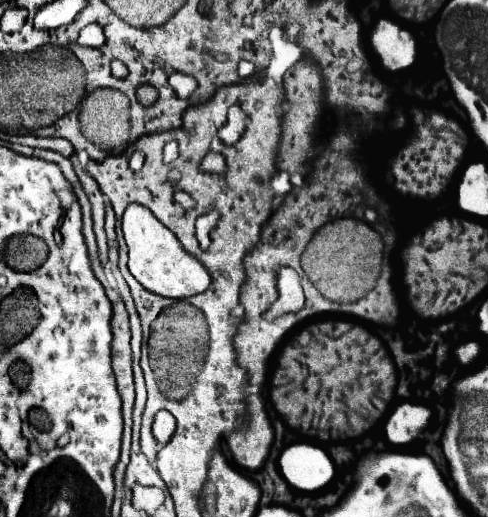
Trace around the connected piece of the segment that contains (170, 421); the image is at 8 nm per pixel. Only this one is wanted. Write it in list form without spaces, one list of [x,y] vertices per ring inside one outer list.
[[[158,411],[156,419],[154,419],[154,425],[152,425],[152,433],[156,435],[156,439],[158,439],[160,445],[164,445],[164,443],[170,441],[174,429],[176,429],[174,417],[168,411]]]

